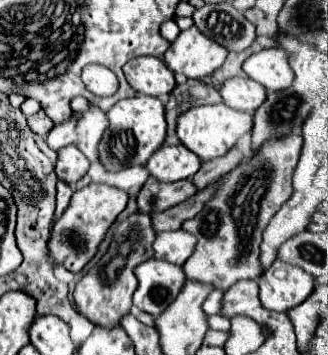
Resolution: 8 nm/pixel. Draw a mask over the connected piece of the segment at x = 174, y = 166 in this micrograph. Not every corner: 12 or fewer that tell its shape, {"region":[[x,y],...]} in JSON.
{"region":[[164,144],[146,162],[150,176],[178,182],[198,172],[200,158]]}

